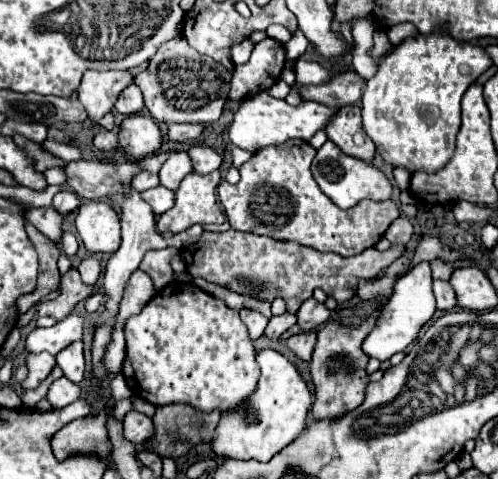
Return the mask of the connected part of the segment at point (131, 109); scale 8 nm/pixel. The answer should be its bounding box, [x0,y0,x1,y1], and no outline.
[114,83,144,115]

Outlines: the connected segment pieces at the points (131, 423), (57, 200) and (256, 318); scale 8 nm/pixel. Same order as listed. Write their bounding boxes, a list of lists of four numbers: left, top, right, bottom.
[[124,411,154,445],[52,190,81,215],[240,309,268,341]]

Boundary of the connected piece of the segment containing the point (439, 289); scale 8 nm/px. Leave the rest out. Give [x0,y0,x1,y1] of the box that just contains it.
[434,281,458,311]

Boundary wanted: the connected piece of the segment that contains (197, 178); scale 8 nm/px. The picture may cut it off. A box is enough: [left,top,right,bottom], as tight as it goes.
[158,171,224,233]

